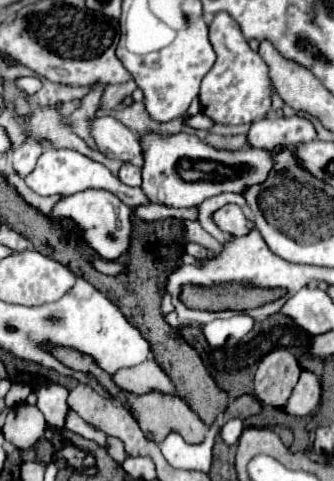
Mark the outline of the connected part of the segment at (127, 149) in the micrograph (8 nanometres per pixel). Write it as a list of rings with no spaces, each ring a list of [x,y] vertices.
[[[103,117],[93,121],[93,137],[97,147],[109,159],[121,163],[135,163],[143,167],[143,151],[139,151],[139,135],[127,129],[113,117]]]

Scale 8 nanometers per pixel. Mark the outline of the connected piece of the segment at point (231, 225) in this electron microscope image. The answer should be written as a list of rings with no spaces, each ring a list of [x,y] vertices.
[[[225,205],[225,207],[217,209],[211,215],[211,219],[221,231],[231,233],[231,235],[245,235],[249,231],[247,229],[247,217],[239,205]]]

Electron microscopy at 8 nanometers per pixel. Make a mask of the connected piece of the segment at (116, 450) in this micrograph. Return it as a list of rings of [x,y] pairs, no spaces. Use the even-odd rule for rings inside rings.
[[[109,437],[109,447],[107,447],[107,453],[117,461],[117,463],[123,463],[123,459],[127,457],[125,455],[125,449],[123,449],[123,443],[115,437]]]

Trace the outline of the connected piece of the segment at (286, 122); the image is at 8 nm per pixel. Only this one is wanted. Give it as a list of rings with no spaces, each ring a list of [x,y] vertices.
[[[265,117],[251,123],[247,133],[247,145],[255,149],[275,151],[283,147],[287,153],[295,153],[299,143],[307,143],[317,139],[317,131],[313,123],[305,117]]]

